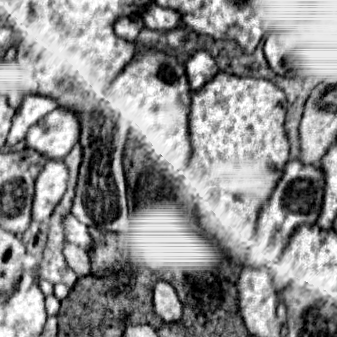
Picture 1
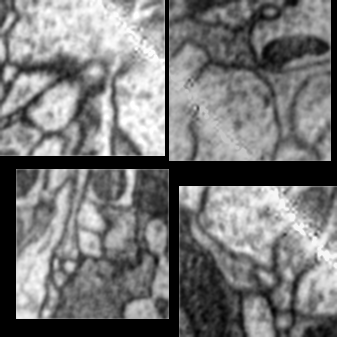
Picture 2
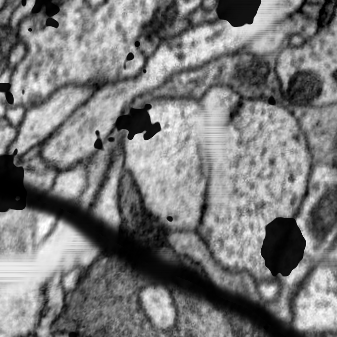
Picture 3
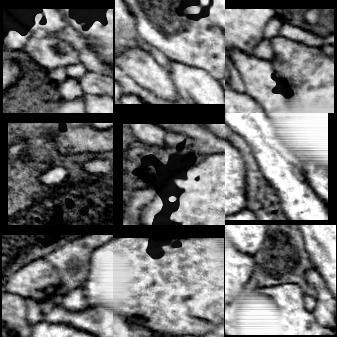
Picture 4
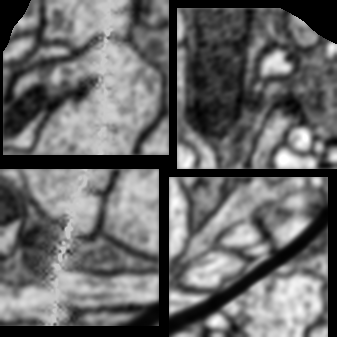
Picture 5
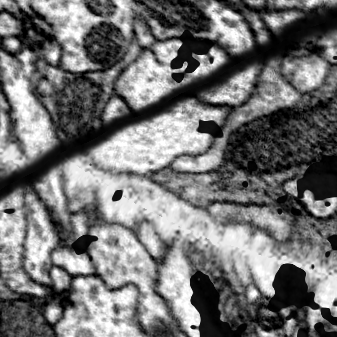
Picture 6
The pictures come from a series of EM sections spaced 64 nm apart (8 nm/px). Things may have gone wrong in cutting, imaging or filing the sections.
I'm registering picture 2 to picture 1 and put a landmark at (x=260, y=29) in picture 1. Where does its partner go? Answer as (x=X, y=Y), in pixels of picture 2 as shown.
(x=246, y=16)

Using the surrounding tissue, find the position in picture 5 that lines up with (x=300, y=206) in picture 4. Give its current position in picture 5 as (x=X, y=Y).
(x=78, y=291)

